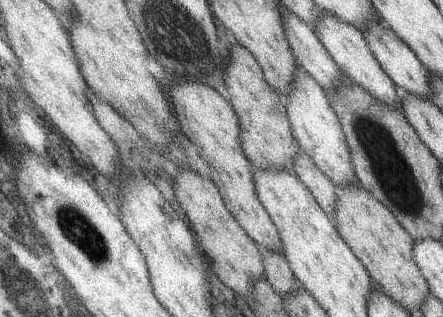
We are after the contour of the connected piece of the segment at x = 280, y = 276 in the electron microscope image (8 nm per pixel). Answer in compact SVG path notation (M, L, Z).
M262 250L262 263L264 263L264 278L267 283L283 298L290 293L296 293L296 279L292 274L287 260L274 251Z

